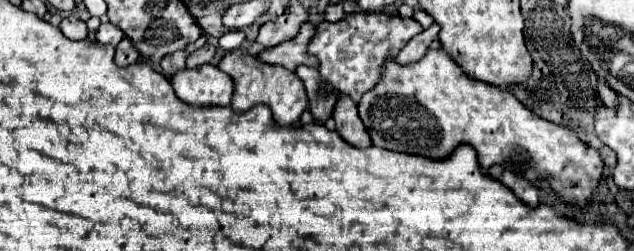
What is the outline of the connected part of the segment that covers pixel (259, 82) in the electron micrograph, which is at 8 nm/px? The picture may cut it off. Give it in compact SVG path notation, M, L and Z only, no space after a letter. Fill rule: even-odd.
M241 49L229 51L221 61L219 61L219 69L225 71L233 81L235 81L235 91L231 97L231 109L233 111L247 111L253 105L267 105L273 111L273 117L279 125L293 125L299 121L301 113L307 109L307 93L305 93L305 85L301 83L301 79L293 73L287 71L283 67L277 65L267 65L263 61L259 61L257 57L251 57L249 53L243 53Z

